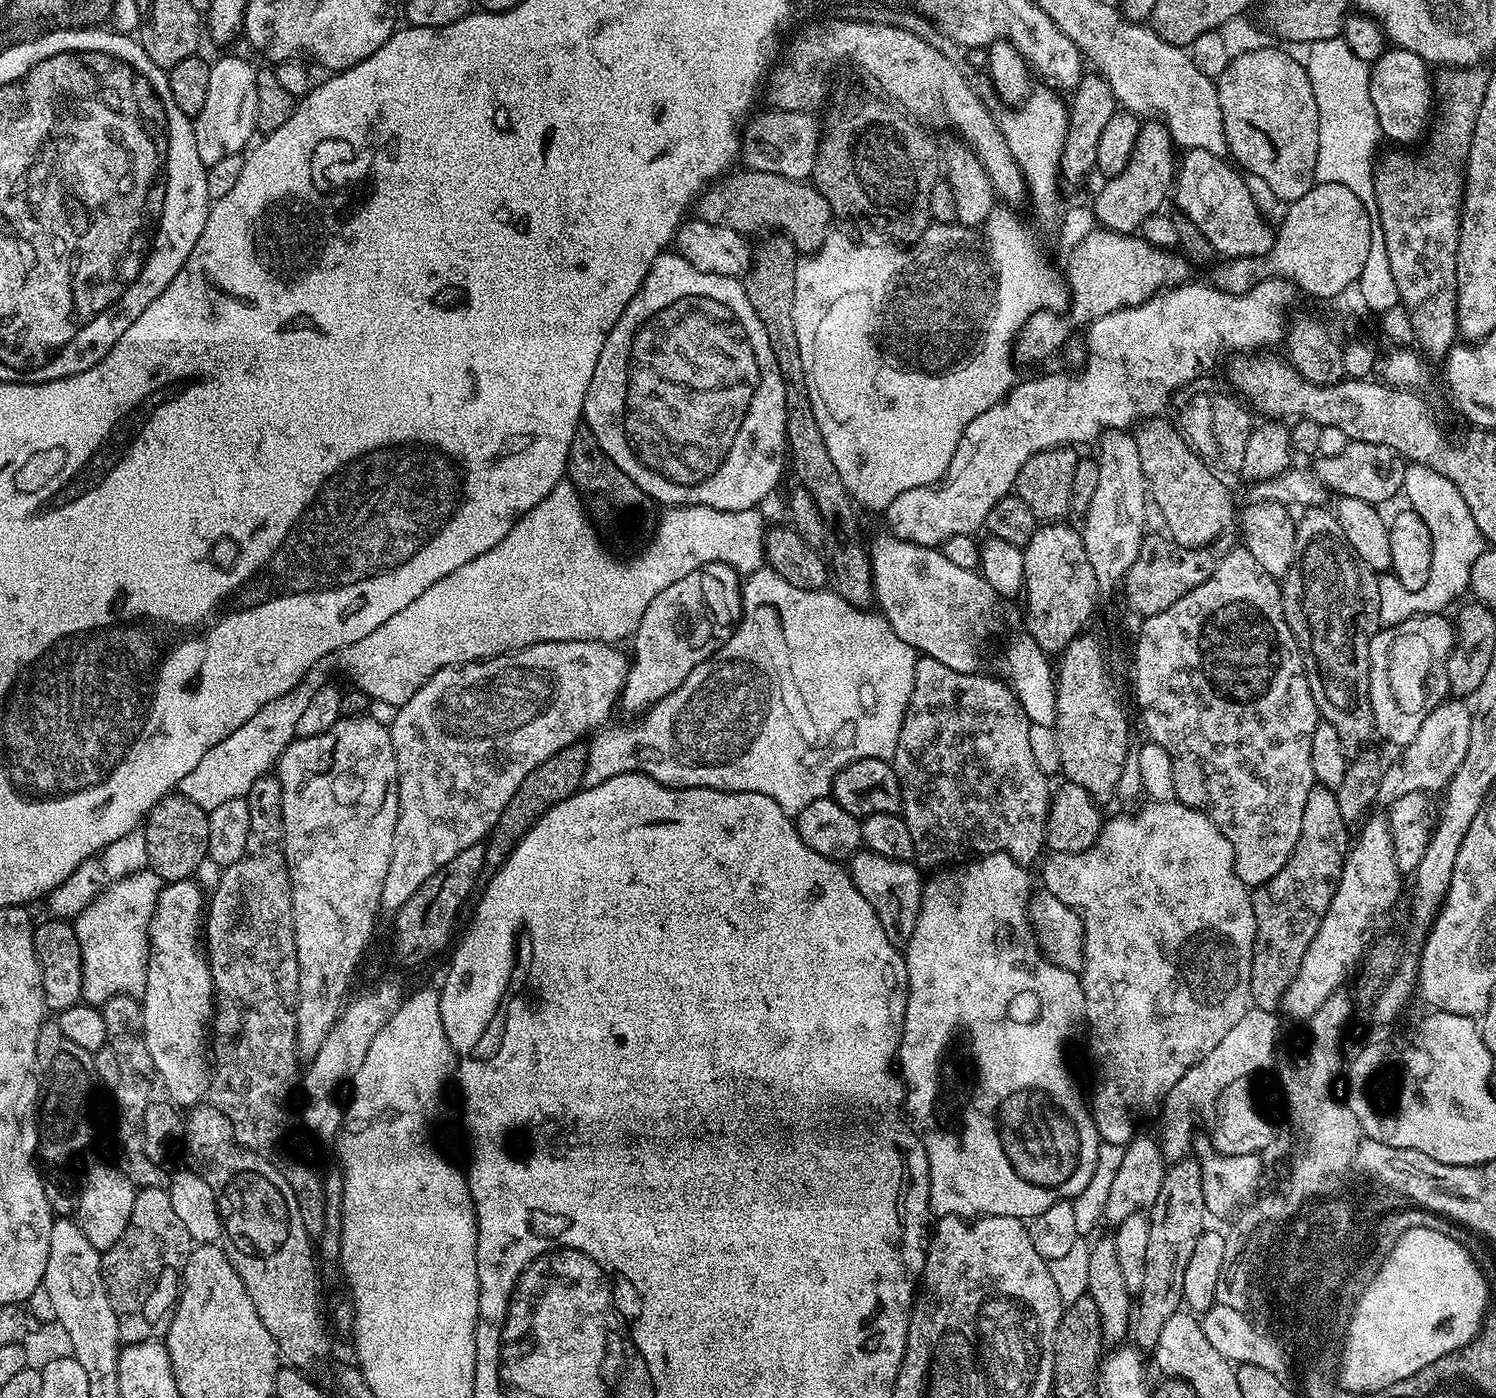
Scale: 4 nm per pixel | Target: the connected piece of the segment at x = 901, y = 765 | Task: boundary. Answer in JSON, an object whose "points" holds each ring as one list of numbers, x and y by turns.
{"points":[[920,656,916,662,916,669,914,670,914,690,910,694,910,702,906,706,904,711,904,717,902,718,902,730,898,730,898,746,894,750,894,754,891,758,892,769,896,772,896,777,900,783,900,806,902,809,902,815,904,821,906,822,906,830,910,830,910,842,914,842,914,860,917,865,923,866,925,869,932,868,935,869,937,866,947,865,949,862,947,860,952,860,955,856,967,857,969,854,979,854,980,856,992,856,994,853,1006,854,1010,858,1014,858,1014,862,1023,864,1025,866,1032,866,1032,863,1037,860,1041,855,1042,849,1045,847,1044,843,1044,827,1048,821,1048,805,1050,803,1050,787,1048,788,1048,780,1044,777,1044,772,1040,769,1040,764,1036,761,1036,752,1032,749,1032,732,1034,733,1033,725,1028,722,1028,715,1023,712,1020,708,1020,703,1016,701,1016,696,1012,692,1011,688,1008,687,1007,683,1003,679,995,680,992,676,980,676,976,672,959,672,958,670,950,670,946,666,942,666,942,662,938,662,934,658,929,656]]}

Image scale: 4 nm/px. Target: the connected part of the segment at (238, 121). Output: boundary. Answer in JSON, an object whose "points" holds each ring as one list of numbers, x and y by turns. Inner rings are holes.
{"points":[[224,56,212,64,210,87,206,89,206,103,194,117,198,158,202,158,205,166,220,162,228,155,243,153,249,147,248,139,257,135,256,73,257,69,251,68,240,56]]}

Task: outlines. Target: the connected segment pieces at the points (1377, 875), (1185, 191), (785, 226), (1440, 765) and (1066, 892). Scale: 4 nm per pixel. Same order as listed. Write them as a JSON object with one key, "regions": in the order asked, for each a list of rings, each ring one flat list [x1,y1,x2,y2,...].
{"regions":[[[1371,813,1361,825,1360,836,1353,841,1348,855,1344,857,1344,869,1342,878,1338,878,1338,886,1334,890,1334,898,1330,898,1330,907,1326,910,1326,918,1322,918,1322,926,1318,926,1318,934,1314,936,1314,942,1306,948,1306,955,1302,958,1302,966,1298,968,1298,974,1294,974,1294,982,1286,990,1282,998,1280,1008,1292,1020,1308,1022,1319,1007,1331,996,1341,989,1344,978,1348,974,1351,964,1357,965,1367,947,1365,934,1372,922,1382,913,1388,911,1400,894,1400,880,1402,873,1397,869,1394,858,1393,840,1389,832,1388,819,1385,813]],[[1206,150,1185,151,1183,156,1184,161,1179,161,1174,177,1176,208,1202,230,1216,254,1224,258,1266,255,1271,250,1274,234,1260,218,1244,185,1245,177,1231,163]],[[733,171,709,184,696,197,695,215,714,226,726,226,735,232,785,236,800,254,811,254,822,246,832,227,832,207,816,187,769,172,743,171]],[[1448,698,1445,699,1444,703,1439,704,1439,706,1432,711,1426,718,1426,722,1422,722,1422,730,1418,730,1418,734,1414,734,1414,742,1403,745,1400,757,1393,762,1392,765,1387,765,1384,768,1384,773,1382,774,1382,782,1378,786,1378,794,1376,795,1377,801,1383,802,1385,800,1385,805,1391,806,1398,798,1403,798,1406,794,1414,794,1415,792,1423,792,1425,794,1436,794,1443,793,1444,789,1447,788,1448,784,1456,774,1458,774,1458,766,1462,766,1462,758,1466,758,1466,750,1470,748,1470,722,1472,721,1472,709,1463,699,1460,698]],[[1176,800,1162,802,1151,801,1145,808,1137,810,1133,816,1116,816,1105,819,1100,836,1085,852,1048,852,1043,857,1044,869,1040,876,1044,879,1043,891,1054,895,1060,902,1076,911,1084,923,1084,968,1078,973,1080,985,1084,991,1084,1024,1088,1028,1088,1052,1096,1063,1096,1093,1090,1096,1092,1120,1101,1141,1105,1145,1127,1145,1132,1139,1136,1128,1136,1115,1147,1108,1159,1105,1174,1090,1174,1082,1190,1070,1222,1038,1233,1026,1238,1026,1242,1014,1250,1007,1250,962,1256,941,1256,923,1252,898,1247,884,1243,884,1236,873,1234,850,1230,842,1213,826,1208,816]]]}

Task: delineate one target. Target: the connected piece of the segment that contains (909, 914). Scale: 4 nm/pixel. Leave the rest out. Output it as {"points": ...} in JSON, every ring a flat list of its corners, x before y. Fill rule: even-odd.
{"points":[[861,850,850,861,850,875,854,886,874,906,874,914,878,914,878,922,882,922,882,930,886,930,886,938,898,949,908,947,914,934,914,926,918,922,920,903,924,893,921,869,907,860,891,860,882,854,874,854]]}

